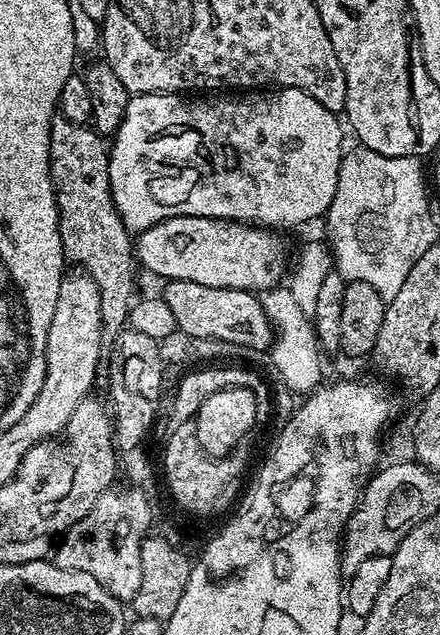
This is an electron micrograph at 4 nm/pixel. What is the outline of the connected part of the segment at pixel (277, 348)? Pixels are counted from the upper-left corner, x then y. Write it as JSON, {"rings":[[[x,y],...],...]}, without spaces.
{"rings":[[[275,286],[261,293],[260,299],[276,333],[272,344],[272,368],[294,392],[309,394],[323,383],[322,357],[324,352],[315,341],[314,325],[309,315],[295,309],[289,287]]]}

